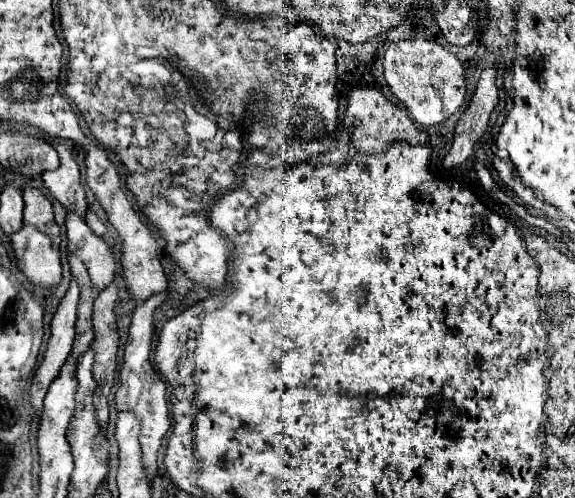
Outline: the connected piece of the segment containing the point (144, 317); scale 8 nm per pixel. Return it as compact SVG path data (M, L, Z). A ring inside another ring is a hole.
M166 293L152 295L148 301L140 303L134 311L132 325L128 331L128 341L124 345L124 365L120 369L120 387L116 391L116 411L132 411L140 419L140 445L142 445L142 465L146 469L148 481L156 477L156 453L162 445L162 437L170 427L168 419L168 399L166 399L166 383L162 381L160 373L156 371L150 359L150 345L152 345L152 313L154 309L166 299Z

